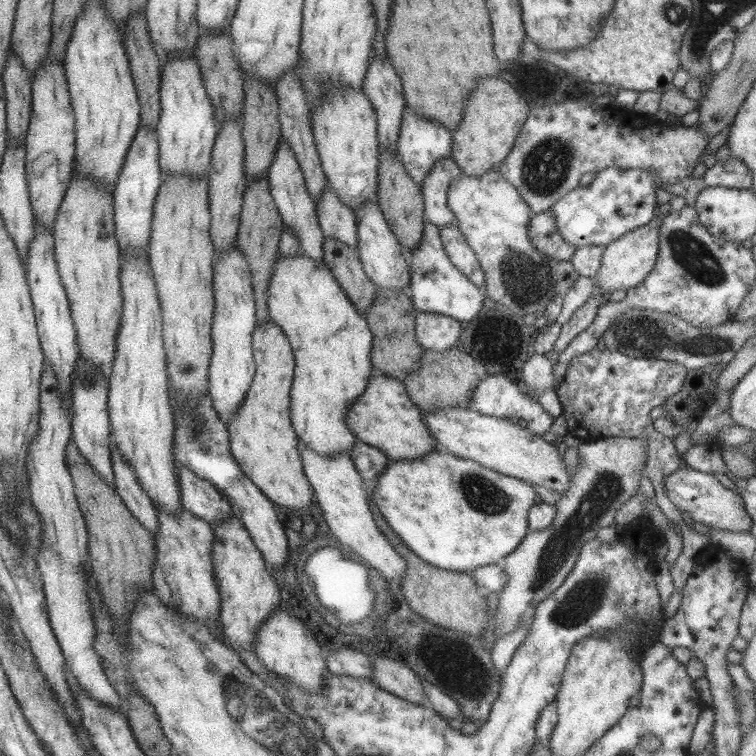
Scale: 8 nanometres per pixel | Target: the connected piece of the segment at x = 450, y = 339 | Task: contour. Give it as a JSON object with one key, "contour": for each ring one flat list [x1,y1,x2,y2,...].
{"contour":[[415,311,415,339,429,350,449,350,457,346,461,325,445,314]]}

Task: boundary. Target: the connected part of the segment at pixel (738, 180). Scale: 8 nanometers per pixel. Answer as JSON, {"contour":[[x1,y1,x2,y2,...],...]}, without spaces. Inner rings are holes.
{"contour":[[729,157,724,162,715,161,711,168,703,173,704,187,721,186,735,190,751,189,751,171,743,161]]}

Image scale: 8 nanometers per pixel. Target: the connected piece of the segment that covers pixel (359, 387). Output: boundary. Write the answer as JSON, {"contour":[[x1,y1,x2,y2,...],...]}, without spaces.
{"contour":[[301,250,299,254,289,258,278,254,271,274,267,284,267,315,287,337,294,360,293,380,289,391,290,422,293,431,302,445,321,457,349,454,357,437,344,422,346,410,361,397,368,386,369,374,374,372,369,359,372,334,367,321,349,302,327,265,307,258]]}

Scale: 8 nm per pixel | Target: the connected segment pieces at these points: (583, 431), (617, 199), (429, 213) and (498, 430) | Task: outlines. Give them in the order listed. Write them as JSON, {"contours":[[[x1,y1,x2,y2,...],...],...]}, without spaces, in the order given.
{"contours":[[[595,348,569,360,564,377,556,386,556,396,562,407,567,423,567,434,581,440,603,439,605,437,645,438,647,440,646,460,643,474,653,486,654,502,668,522,680,528,682,549,675,563,671,565,670,575,673,588,682,589,686,583,693,558,699,550,709,545,706,535,694,532,681,517,681,512,669,501,663,485,663,476,672,474,679,466,673,438,655,432,649,418,650,410,663,406,667,398,674,396,682,388,687,370,681,364,656,358,631,358,617,350]],[[609,166,595,174,593,182,585,188,576,187,571,193,551,204,547,211,555,217,555,229,569,245,604,247,623,234,643,226,655,211,655,190,651,173,638,168,619,170]],[[447,156,435,162,422,180,420,193,423,199,423,216,436,227,456,224,453,211,447,207,447,192,459,174,462,174,461,169]],[[450,408,423,412,424,424,442,450,461,459,477,462,485,469,495,470,533,486,537,501,554,505,569,488,571,471,565,470,563,460,553,443,520,428,508,419,484,416,467,408]]]}

